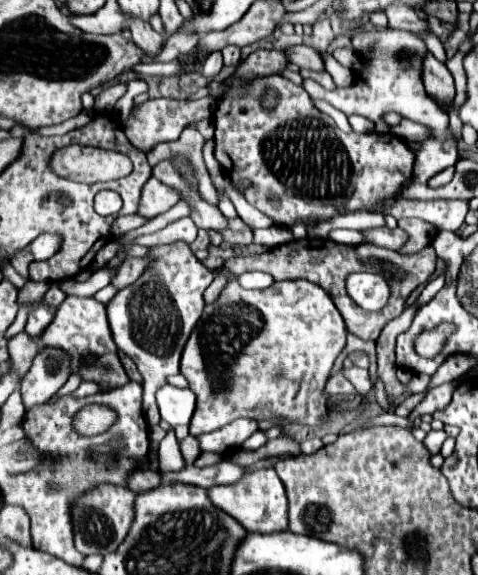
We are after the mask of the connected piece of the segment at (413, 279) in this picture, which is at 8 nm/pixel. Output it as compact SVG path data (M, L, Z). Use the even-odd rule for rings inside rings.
M302 238L302 240L294 240L288 244L280 244L276 248L270 248L262 254L254 254L254 256L232 256L224 262L224 270L230 274L242 274L248 270L262 270L268 272L274 280L310 280L314 284L320 284L322 288L326 288L332 294L332 300L336 304L336 308L340 310L346 328L350 334L362 338L362 340L378 340L382 328L396 316L402 314L402 310L406 308L406 298L410 296L410 292L424 284L434 268L436 268L436 252L432 246L426 246L426 250L412 254L412 256L402 256L394 250L388 248L380 248L380 246L370 246L370 244L356 244L356 246L346 246L346 244L336 244L328 238ZM352 272L372 272L378 276L384 276L388 280L390 286L390 298L388 298L388 306L384 306L380 312L374 312L372 320L366 320L366 312L354 304L354 300L348 296L346 292L346 278Z

